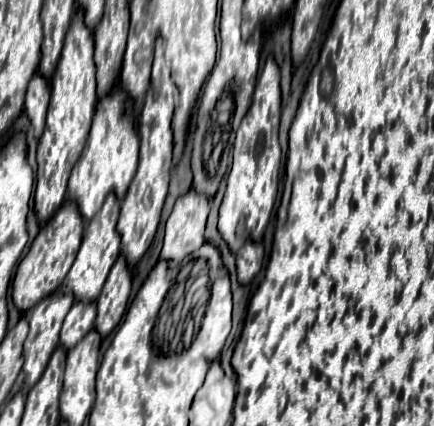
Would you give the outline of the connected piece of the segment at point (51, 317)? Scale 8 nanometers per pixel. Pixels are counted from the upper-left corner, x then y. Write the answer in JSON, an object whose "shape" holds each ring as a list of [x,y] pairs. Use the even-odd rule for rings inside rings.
{"shape":[[[53,293],[47,299],[43,299],[39,305],[35,305],[27,317],[29,321],[29,335],[23,347],[23,357],[25,357],[25,365],[23,365],[23,373],[25,373],[25,391],[29,391],[43,375],[47,361],[51,357],[51,353],[57,349],[59,345],[59,331],[61,331],[61,323],[65,319],[65,315],[69,313],[71,305],[75,299],[71,299],[71,295],[63,295],[63,293]]]}

